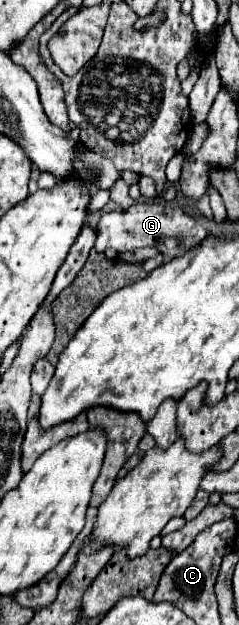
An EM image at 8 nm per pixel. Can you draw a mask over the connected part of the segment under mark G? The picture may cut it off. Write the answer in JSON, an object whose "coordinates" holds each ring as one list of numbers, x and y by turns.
{"coordinates":[[138,203,126,211,102,213,102,219,96,227,94,249,102,253,106,249,114,249,116,253,126,253,142,247,158,247,162,253,166,253,166,259,172,259,172,257,184,255,188,249,198,245,206,235,210,233,182,209,172,209,168,205,164,207,164,205]]}

